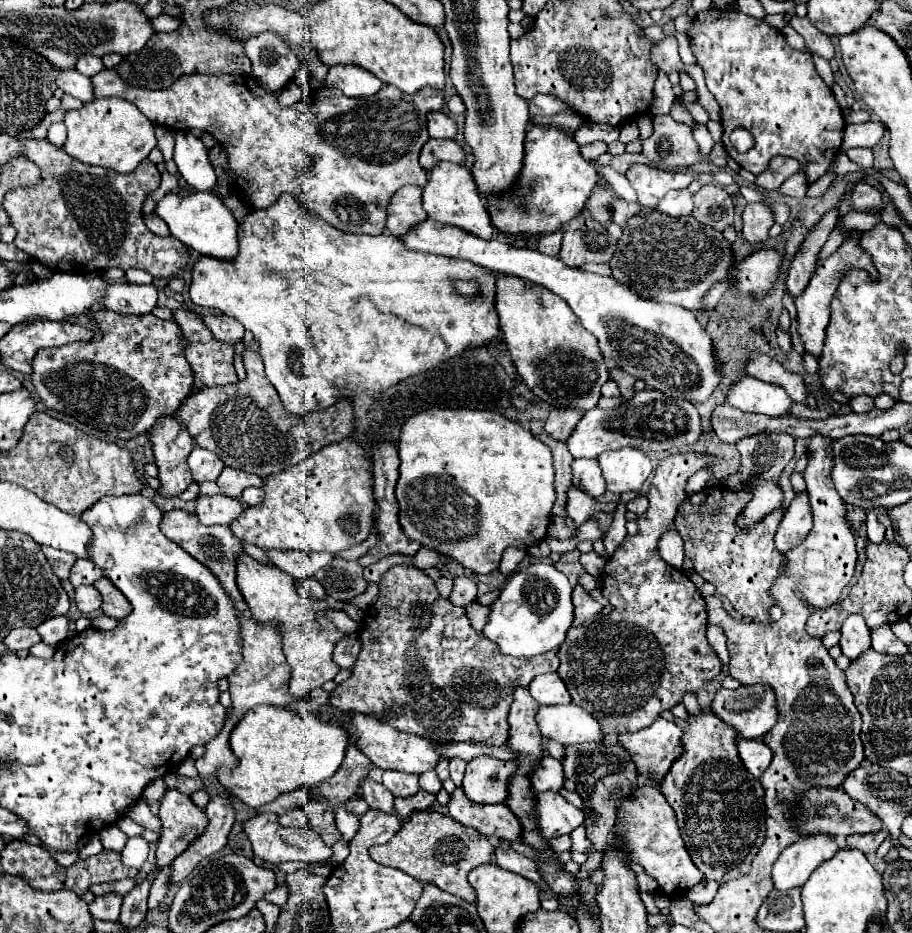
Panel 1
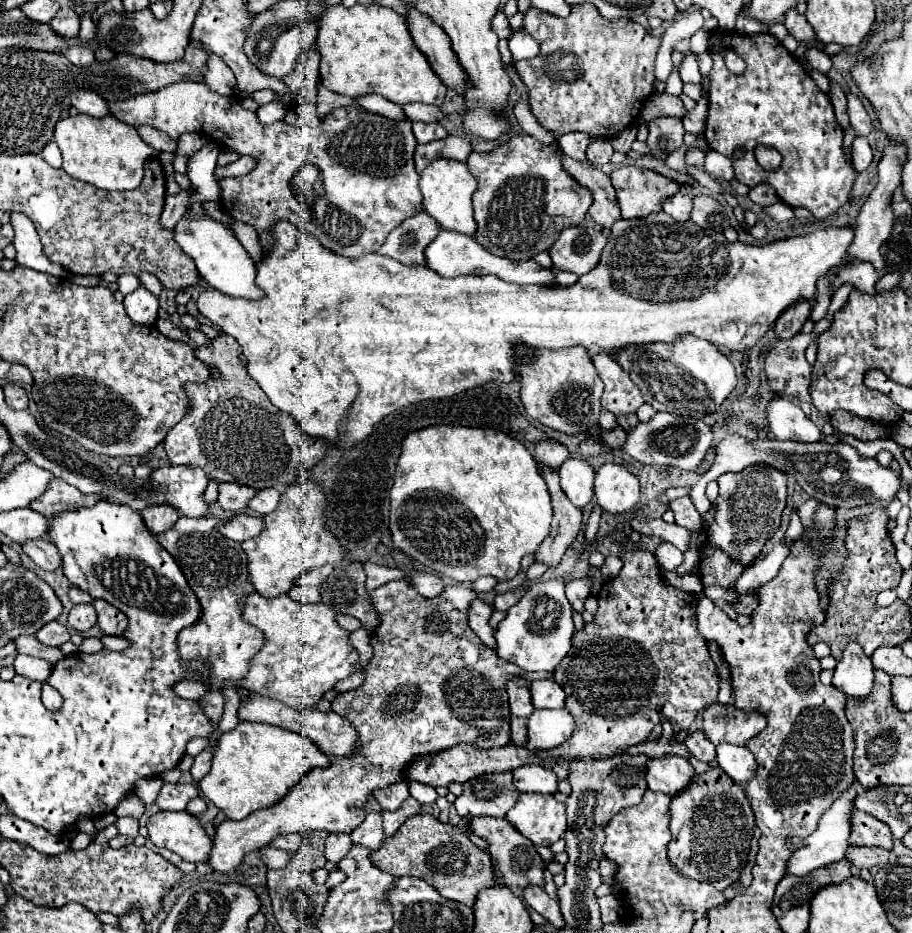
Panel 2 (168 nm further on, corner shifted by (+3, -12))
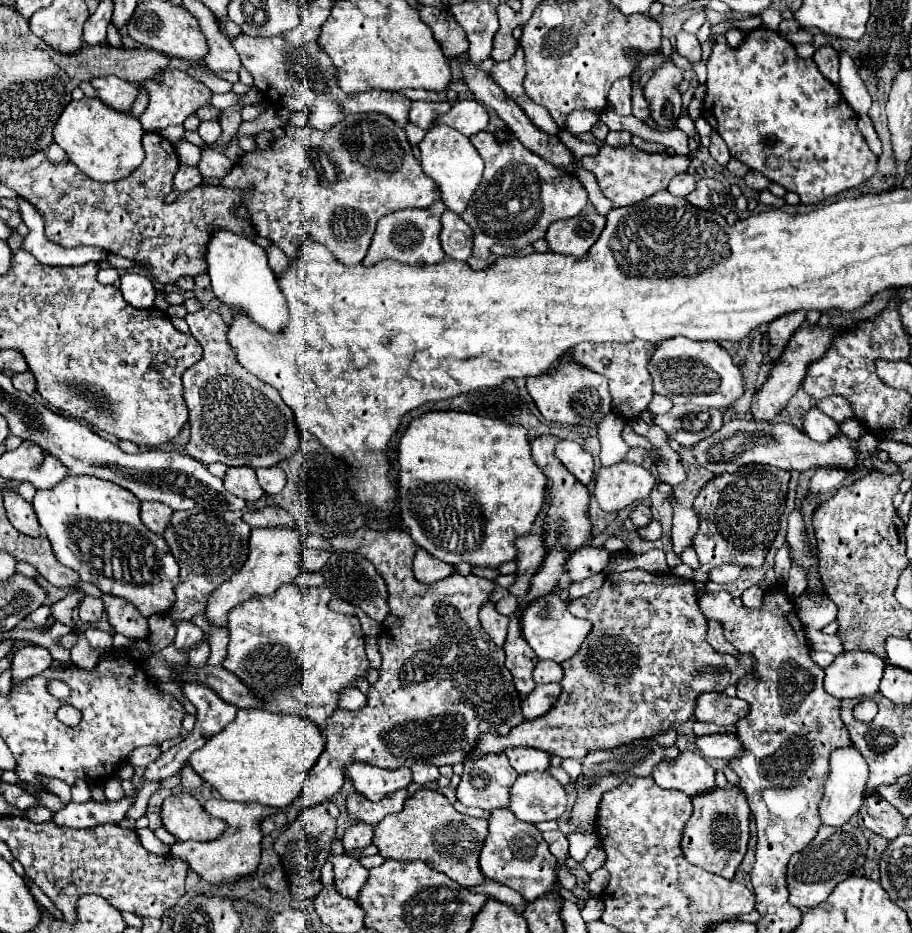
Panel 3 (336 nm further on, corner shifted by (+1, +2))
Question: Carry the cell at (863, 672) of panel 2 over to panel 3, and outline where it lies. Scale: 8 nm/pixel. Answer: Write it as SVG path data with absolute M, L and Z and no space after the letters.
M871 650L843 652L825 668L825 690L839 700L875 694L885 664L885 658Z

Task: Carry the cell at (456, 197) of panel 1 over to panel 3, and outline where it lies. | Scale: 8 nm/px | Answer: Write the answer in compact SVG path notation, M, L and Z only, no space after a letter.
M441 124L441 126L433 126L427 130L425 138L419 144L419 150L421 150L421 168L439 186L443 204L451 212L463 214L475 192L475 186L479 186L481 176L483 176L483 160L477 154L471 140L463 136L461 132Z

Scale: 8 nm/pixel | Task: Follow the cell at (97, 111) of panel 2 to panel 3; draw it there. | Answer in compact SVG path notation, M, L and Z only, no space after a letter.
M113 76L91 78L91 84L97 90L97 96L103 100L103 104L119 112L129 112L135 96L139 94L137 84L123 82L121 78L113 78Z

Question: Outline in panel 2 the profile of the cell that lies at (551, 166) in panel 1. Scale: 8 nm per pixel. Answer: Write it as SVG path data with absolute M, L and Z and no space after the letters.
M527 134L513 136L511 140L503 142L491 152L471 152L467 164L471 174L479 182L479 188L473 194L473 208L475 208L475 222L477 222L477 230L473 238L485 250L501 258L531 260L537 252L547 250L557 240L563 228L579 226L593 202L591 192L581 184L577 184L577 180L563 170L561 148L557 144L553 146L543 144Z

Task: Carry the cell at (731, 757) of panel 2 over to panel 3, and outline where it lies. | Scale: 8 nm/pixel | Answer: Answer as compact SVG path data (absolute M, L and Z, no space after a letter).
M721 732L695 738L695 744L707 758L723 758L731 762L733 758L739 758L743 754L743 744L735 732Z

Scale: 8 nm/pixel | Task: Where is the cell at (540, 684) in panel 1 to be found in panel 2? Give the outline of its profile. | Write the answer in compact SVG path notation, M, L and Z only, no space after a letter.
M553 678L535 680L531 684L531 696L533 696L535 708L563 708L565 706L565 692Z

